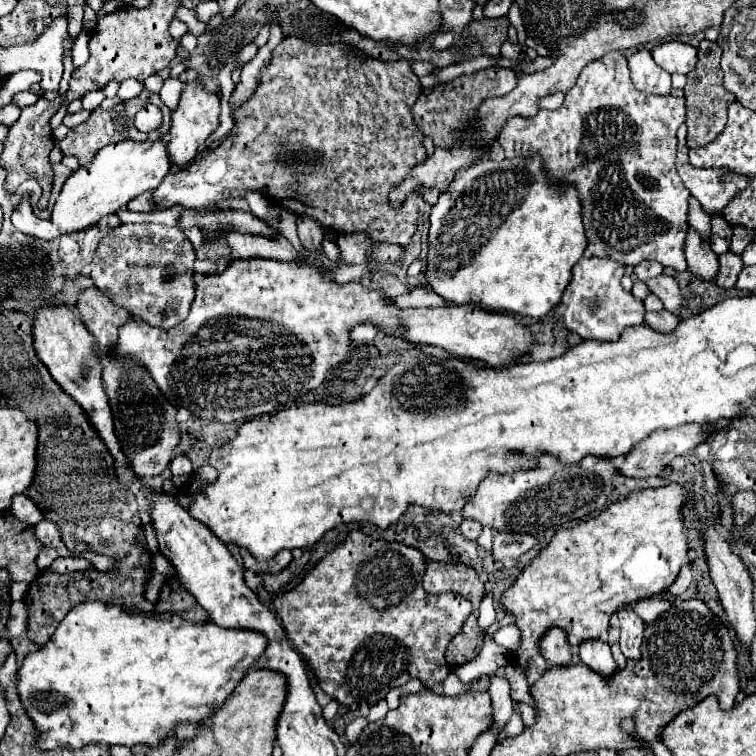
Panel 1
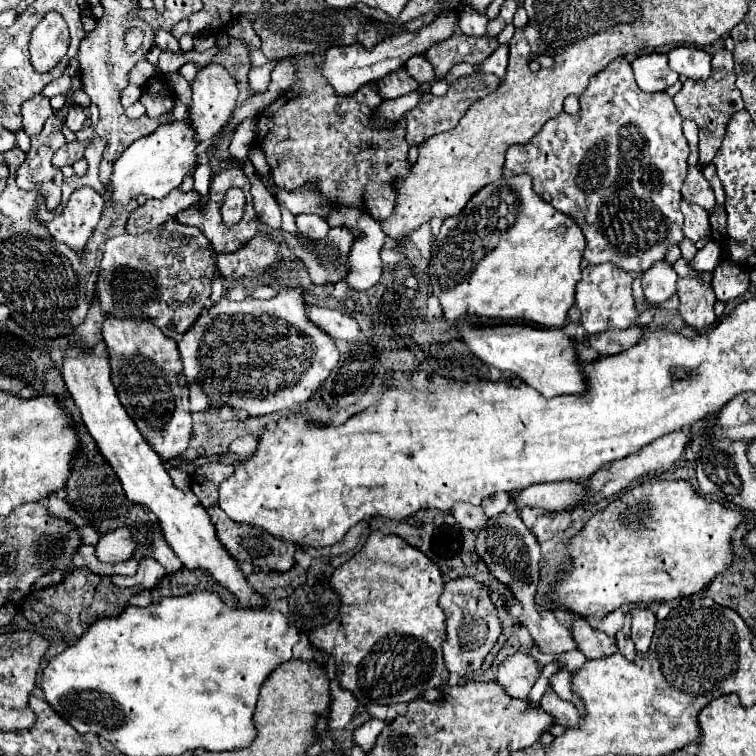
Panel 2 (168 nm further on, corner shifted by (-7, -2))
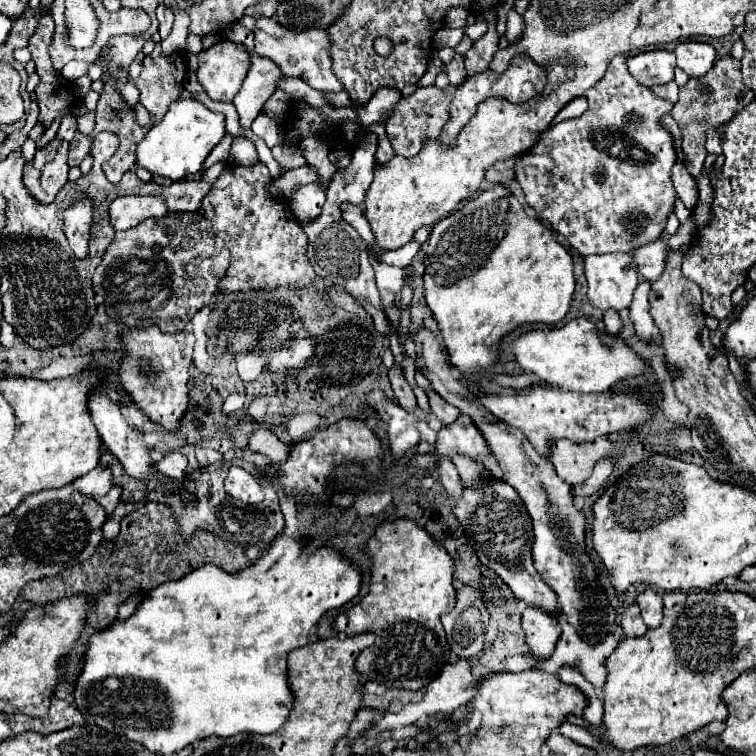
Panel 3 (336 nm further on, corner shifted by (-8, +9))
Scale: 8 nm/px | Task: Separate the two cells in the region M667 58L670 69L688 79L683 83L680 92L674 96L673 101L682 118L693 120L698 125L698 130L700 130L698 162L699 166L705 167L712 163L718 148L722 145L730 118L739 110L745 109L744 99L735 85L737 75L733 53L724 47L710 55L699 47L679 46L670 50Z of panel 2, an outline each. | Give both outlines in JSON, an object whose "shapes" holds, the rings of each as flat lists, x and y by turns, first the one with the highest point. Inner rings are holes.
{"shapes":[[[679,46,667,54,670,69,689,81,706,80,711,74,711,55,699,47]],[[727,48,716,50,711,55,711,74,709,78,701,81,686,81,682,89,673,98,676,110,684,119,690,119,698,125,699,140,698,143,698,162,699,166,705,167,712,163,716,156,718,148,722,145,726,126,734,113,745,109,744,99,742,99,740,90,735,82,737,75,735,72,735,63,733,53]]]}

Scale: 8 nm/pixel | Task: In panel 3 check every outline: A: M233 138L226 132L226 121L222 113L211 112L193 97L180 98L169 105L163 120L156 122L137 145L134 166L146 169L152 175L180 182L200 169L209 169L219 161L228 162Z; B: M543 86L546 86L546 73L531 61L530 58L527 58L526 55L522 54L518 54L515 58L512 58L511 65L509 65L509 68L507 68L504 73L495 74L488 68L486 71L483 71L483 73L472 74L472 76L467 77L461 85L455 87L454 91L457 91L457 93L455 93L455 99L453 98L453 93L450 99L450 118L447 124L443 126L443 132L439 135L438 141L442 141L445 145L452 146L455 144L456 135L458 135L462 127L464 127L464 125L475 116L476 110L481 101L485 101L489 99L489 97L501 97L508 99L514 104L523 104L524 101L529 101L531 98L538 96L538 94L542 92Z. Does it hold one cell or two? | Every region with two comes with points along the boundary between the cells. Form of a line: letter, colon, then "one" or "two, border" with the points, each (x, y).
A: two, border (226, 132), (205, 157), (202, 168)
B: one

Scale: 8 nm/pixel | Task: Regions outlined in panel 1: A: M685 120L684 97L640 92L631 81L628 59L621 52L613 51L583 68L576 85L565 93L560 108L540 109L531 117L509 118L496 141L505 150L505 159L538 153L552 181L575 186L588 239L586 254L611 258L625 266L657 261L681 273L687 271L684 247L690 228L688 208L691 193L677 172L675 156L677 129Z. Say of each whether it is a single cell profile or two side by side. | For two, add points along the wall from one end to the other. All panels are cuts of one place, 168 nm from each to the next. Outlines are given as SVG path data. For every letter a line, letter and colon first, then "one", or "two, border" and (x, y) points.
A: one

